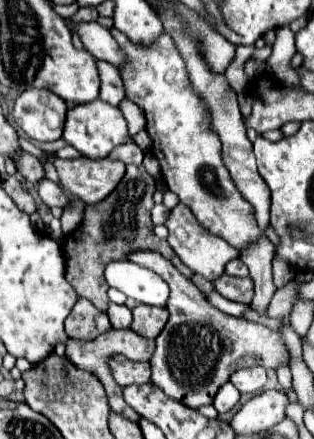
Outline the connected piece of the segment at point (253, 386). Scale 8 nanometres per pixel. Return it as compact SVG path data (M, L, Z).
M242 368L230 376L230 382L244 394L244 392L260 392L266 384L266 370L264 368Z

